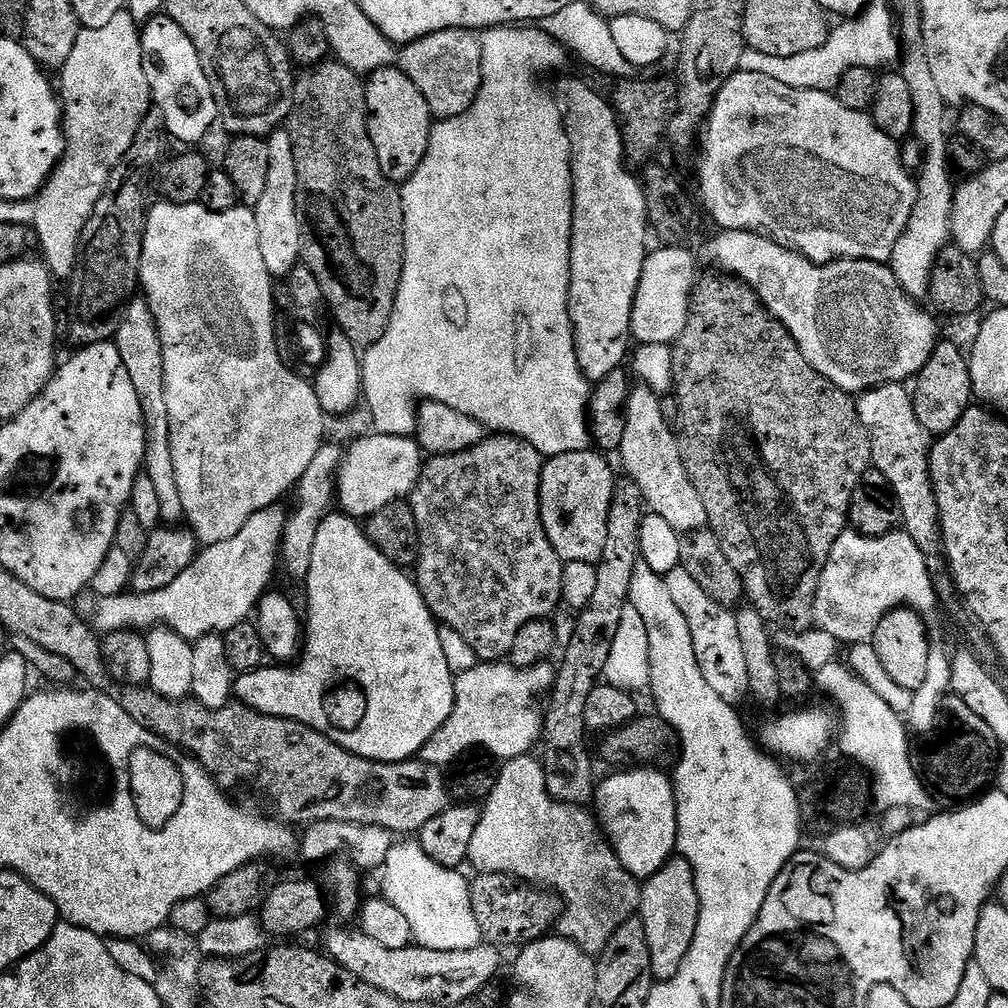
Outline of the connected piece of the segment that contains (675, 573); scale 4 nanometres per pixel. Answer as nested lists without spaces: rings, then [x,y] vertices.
[[[684,568],[670,570],[664,577],[678,610],[682,610],[686,623],[690,625],[690,638],[694,638],[694,658],[702,670],[702,678],[714,689],[714,694],[727,704],[740,706],[744,699],[749,699],[748,683],[750,674],[746,674],[746,657],[742,651],[742,641],[738,635],[736,612],[731,607],[719,604],[686,574]]]

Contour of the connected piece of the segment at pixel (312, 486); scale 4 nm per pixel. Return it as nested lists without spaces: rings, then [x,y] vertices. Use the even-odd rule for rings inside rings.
[[[325,442],[314,454],[314,462],[306,474],[302,474],[299,484],[294,489],[296,510],[288,517],[288,525],[284,528],[284,542],[280,545],[282,568],[300,582],[307,581],[310,574],[310,558],[314,554],[314,538],[318,535],[318,526],[330,515],[336,500],[336,477],[340,474],[340,464],[344,460],[345,449],[332,442]]]

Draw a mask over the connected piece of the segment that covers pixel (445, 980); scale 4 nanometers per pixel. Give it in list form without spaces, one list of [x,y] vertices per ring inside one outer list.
[[[359,930],[353,932],[332,932],[324,940],[323,951],[341,964],[350,974],[378,986],[390,994],[401,1005],[408,1004],[452,1004],[479,997],[480,991],[491,982],[500,968],[501,949],[486,943],[470,950],[430,950],[409,946],[402,950],[390,950],[378,942],[366,938]]]

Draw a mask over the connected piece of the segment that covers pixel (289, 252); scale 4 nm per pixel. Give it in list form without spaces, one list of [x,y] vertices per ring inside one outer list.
[[[277,130],[267,137],[270,154],[270,174],[266,178],[266,190],[262,198],[254,205],[258,222],[258,242],[262,246],[262,258],[266,261],[266,270],[273,278],[288,278],[301,263],[300,254],[300,212],[296,209],[296,191],[298,174],[294,166],[294,146],[292,133]]]

